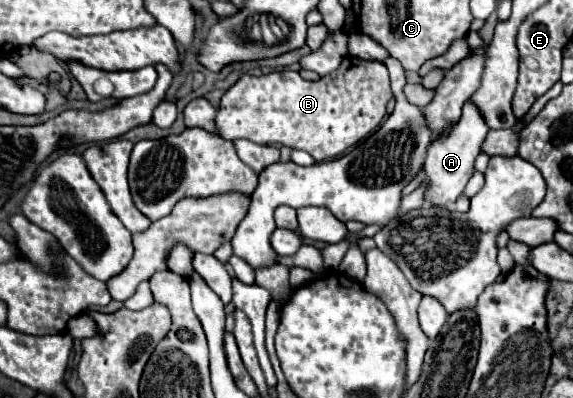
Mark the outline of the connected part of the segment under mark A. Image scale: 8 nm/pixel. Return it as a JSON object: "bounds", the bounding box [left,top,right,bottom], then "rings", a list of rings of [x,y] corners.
{"bounds":[425,100,489,206],"rings":[[[469,100],[457,124],[449,124],[449,132],[445,132],[441,140],[433,140],[429,144],[427,158],[425,158],[425,174],[429,180],[429,192],[427,192],[429,204],[445,206],[457,200],[457,196],[465,190],[465,184],[475,172],[473,164],[481,152],[481,144],[485,142],[487,132],[489,132],[489,126],[485,124],[485,118],[481,118],[481,110]]]}

